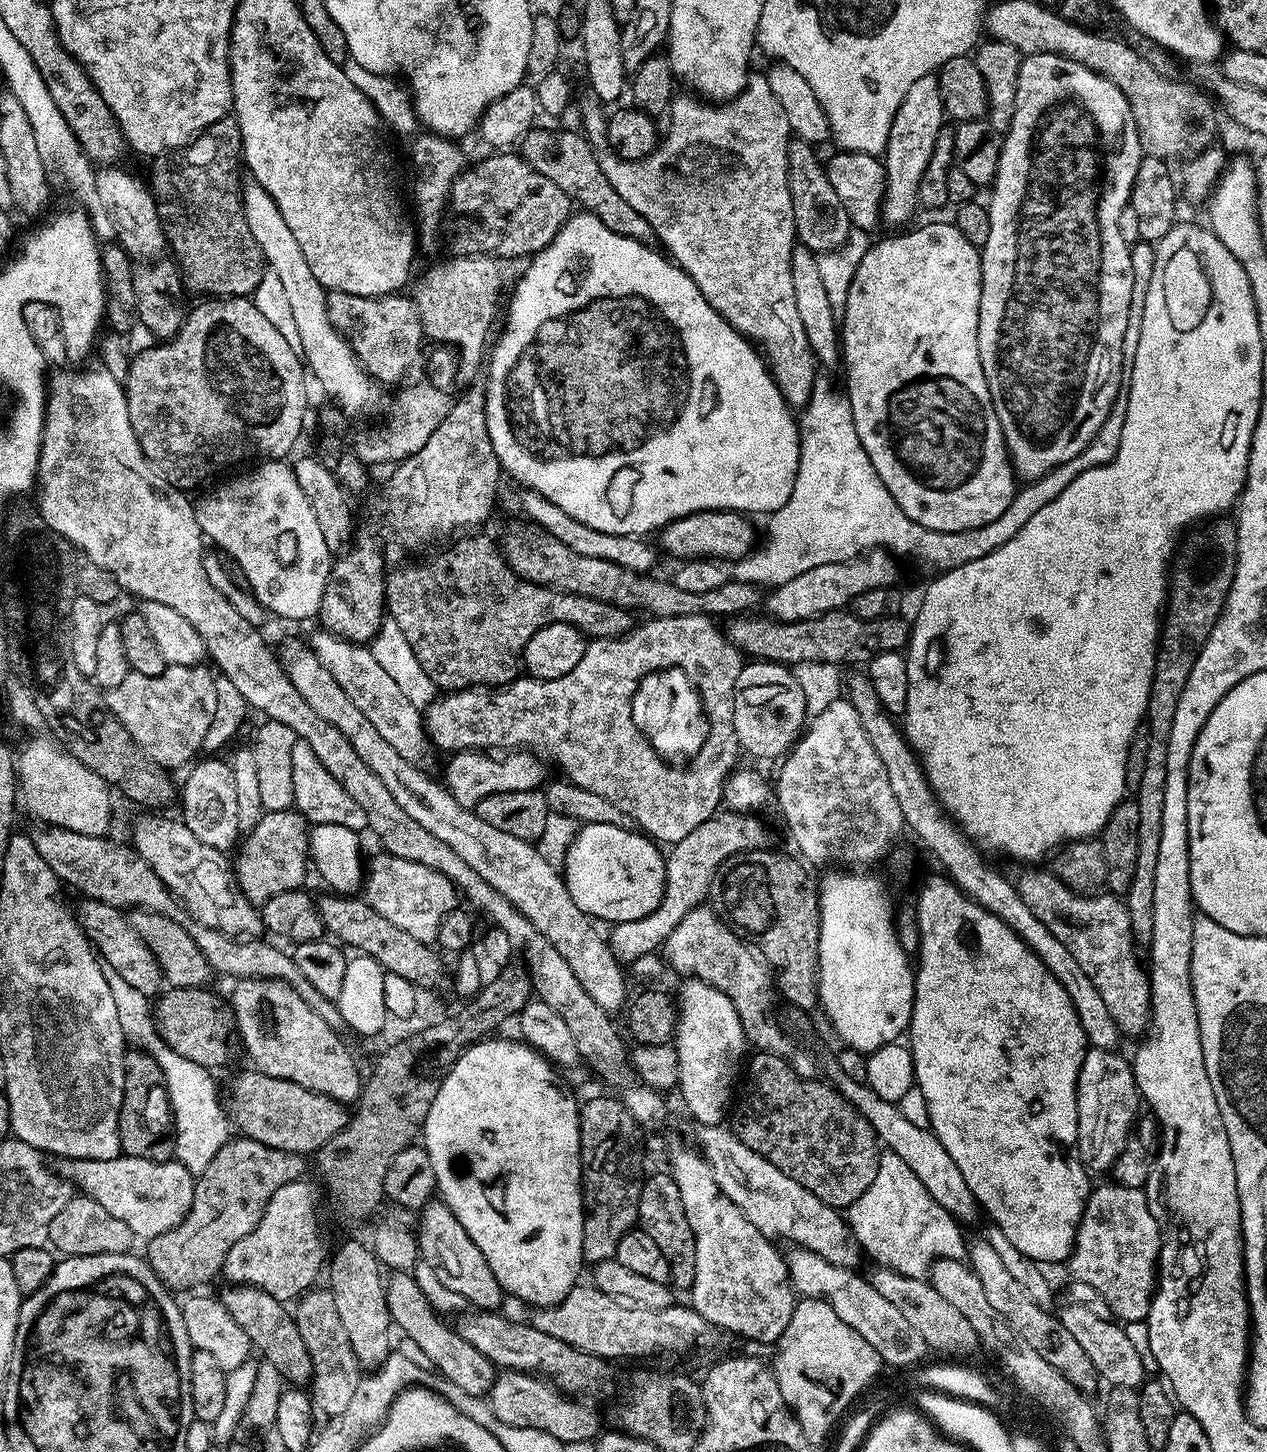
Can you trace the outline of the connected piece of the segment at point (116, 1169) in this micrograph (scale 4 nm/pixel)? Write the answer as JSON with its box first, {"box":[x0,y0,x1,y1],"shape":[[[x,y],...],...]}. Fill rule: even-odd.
{"box":[58,1154,194,1241],"shape":[[[121,1154],[109,1160],[61,1159],[58,1168],[83,1195],[94,1198],[98,1206],[126,1222],[132,1233],[145,1241],[181,1224],[194,1198],[193,1174],[175,1158],[166,1162],[146,1162],[146,1158]]]}

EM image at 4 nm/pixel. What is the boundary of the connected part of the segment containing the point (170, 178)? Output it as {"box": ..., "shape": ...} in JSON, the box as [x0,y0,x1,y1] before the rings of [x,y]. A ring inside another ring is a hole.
{"box":[150,114,266,298],"shape":[[[229,114],[224,116],[218,122],[214,122],[214,126],[210,129],[210,134],[197,136],[185,148],[175,148],[173,152],[162,153],[161,156],[155,157],[151,161],[151,164],[152,182],[150,180],[150,191],[156,200],[157,213],[160,215],[160,220],[164,225],[164,233],[167,236],[167,247],[170,249],[171,255],[179,267],[181,276],[184,277],[185,289],[189,293],[205,292],[203,295],[208,298],[223,298],[225,296],[251,297],[262,280],[262,276],[266,271],[266,265],[258,242],[254,242],[254,234],[250,234],[250,226],[246,222],[246,214],[244,213],[244,184],[242,183],[242,179],[240,180],[240,168],[242,172],[242,145],[240,142],[240,127],[238,126],[235,115]]]}

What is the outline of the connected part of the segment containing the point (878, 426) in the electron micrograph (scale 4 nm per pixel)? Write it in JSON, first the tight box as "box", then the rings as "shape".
{"box":[842,222,1018,532],"shape":[[[948,222],[948,224],[924,224],[921,228],[906,233],[905,236],[888,236],[885,240],[878,241],[873,248],[866,249],[864,257],[857,262],[856,269],[852,272],[852,281],[848,284],[848,293],[844,296],[844,312],[842,308],[842,368],[848,371],[846,395],[848,405],[852,407],[854,426],[858,430],[862,450],[866,450],[866,454],[870,458],[874,470],[878,470],[878,478],[882,478],[886,490],[890,490],[890,494],[894,494],[894,502],[898,502],[898,506],[902,506],[905,514],[914,522],[918,522],[918,526],[926,526],[935,532],[961,532],[974,526],[986,526],[986,522],[994,522],[994,518],[1001,516],[1006,510],[1006,506],[1010,506],[1010,502],[1016,497],[1018,491],[1018,477],[1012,470],[1012,460],[1008,456],[1008,447],[1004,441],[1002,426],[998,422],[998,414],[994,414],[994,406],[990,398],[990,386],[986,382],[986,374],[982,370],[982,358],[978,358],[978,310],[980,309],[980,295],[982,294],[981,282],[980,252],[970,242],[966,242],[966,238],[962,238],[962,230],[958,230],[955,223],[952,222]]]}

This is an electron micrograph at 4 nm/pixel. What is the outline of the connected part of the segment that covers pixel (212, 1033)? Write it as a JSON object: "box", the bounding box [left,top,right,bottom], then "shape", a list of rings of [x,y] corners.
{"box":[154,987,232,1070],"shape":[[[207,987],[168,988],[155,1001],[154,1015],[156,1029],[170,1050],[182,1054],[182,1058],[190,1058],[190,1062],[198,1062],[198,1066],[219,1070],[232,1052],[232,1044],[228,1041],[230,1016],[227,1011],[216,1008],[216,1000],[208,991]]]}

